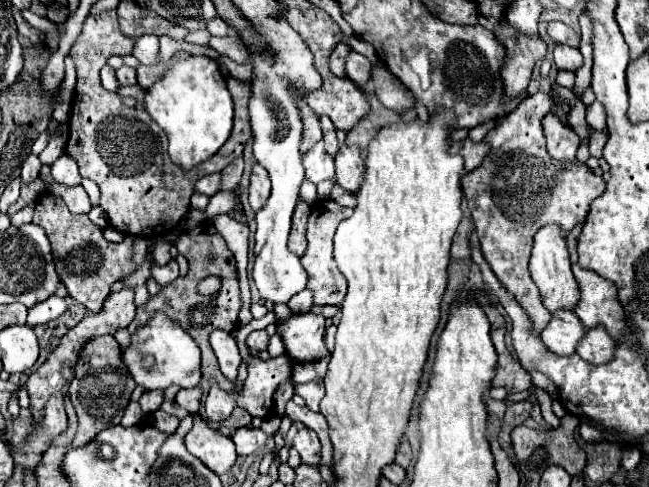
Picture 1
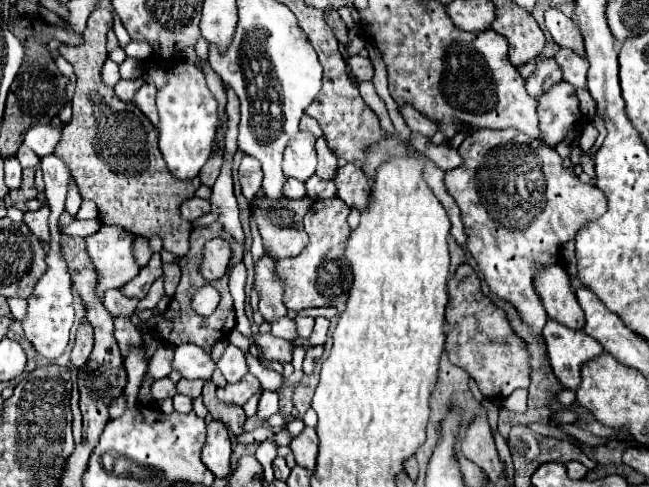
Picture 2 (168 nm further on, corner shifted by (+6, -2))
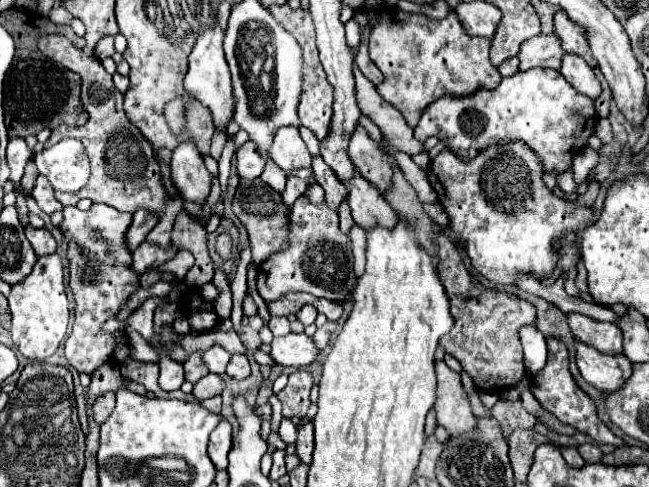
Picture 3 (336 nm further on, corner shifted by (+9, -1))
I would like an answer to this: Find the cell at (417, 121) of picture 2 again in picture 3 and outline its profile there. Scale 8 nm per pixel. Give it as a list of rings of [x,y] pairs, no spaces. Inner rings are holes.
[[[532,69],[502,79],[496,89],[476,89],[472,97],[440,97],[420,117],[414,139],[424,143],[428,137],[438,137],[462,161],[470,161],[484,147],[520,141],[538,155],[546,173],[560,175],[572,167],[576,153],[586,147],[596,121],[594,101],[576,93],[560,71]]]

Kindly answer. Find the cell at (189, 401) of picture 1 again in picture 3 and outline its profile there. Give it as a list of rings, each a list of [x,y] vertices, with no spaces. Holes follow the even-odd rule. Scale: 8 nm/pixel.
[[[196,351],[188,357],[188,361],[184,363],[184,371],[186,371],[186,381],[190,383],[198,383],[204,375],[208,375],[208,367],[204,365],[204,359],[202,359],[202,351]]]

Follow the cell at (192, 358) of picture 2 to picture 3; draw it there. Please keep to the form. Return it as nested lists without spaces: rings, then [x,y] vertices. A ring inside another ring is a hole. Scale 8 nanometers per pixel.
[[[212,345],[212,347],[204,353],[204,361],[206,361],[206,365],[208,365],[208,369],[210,369],[212,373],[224,373],[230,357],[232,357],[232,353],[228,353],[228,351],[226,351],[224,347],[220,347],[220,345]]]

